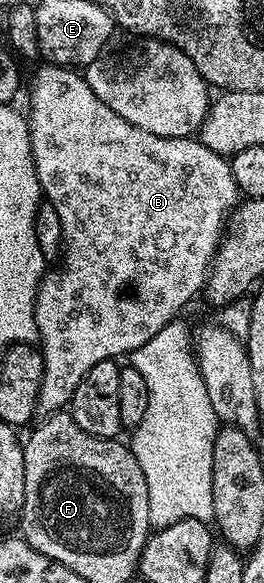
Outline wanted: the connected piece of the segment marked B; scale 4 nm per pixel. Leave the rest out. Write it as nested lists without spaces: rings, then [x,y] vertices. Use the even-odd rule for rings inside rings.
[[[43,65],[32,75],[32,96],[28,99],[28,132],[30,133],[30,145],[34,157],[34,167],[38,173],[40,190],[43,198],[58,209],[58,217],[62,220],[62,262],[47,272],[40,280],[40,288],[35,295],[34,317],[36,322],[36,334],[40,352],[44,354],[44,373],[42,375],[42,389],[38,393],[37,408],[45,416],[53,415],[56,411],[63,411],[72,402],[72,390],[98,365],[98,361],[107,359],[119,360],[120,355],[127,356],[136,351],[150,337],[154,337],[167,323],[173,322],[176,315],[196,294],[205,290],[209,272],[212,269],[212,261],[216,258],[216,251],[220,247],[220,240],[226,235],[226,220],[238,206],[241,198],[238,185],[234,181],[231,162],[225,156],[211,151],[207,145],[200,142],[199,138],[175,139],[174,137],[154,137],[154,133],[146,133],[146,129],[138,129],[138,125],[130,125],[123,117],[118,117],[110,105],[102,105],[90,89],[88,82],[84,80],[79,70],[58,67],[55,65]]]

